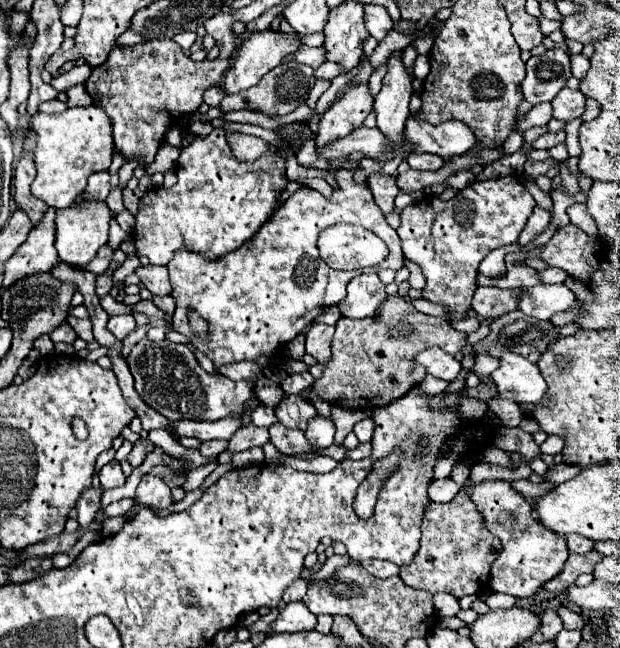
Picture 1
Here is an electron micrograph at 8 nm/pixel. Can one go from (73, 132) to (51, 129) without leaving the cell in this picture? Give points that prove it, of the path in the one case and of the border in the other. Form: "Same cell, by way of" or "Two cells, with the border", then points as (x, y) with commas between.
Same cell, by way of (62, 129)

